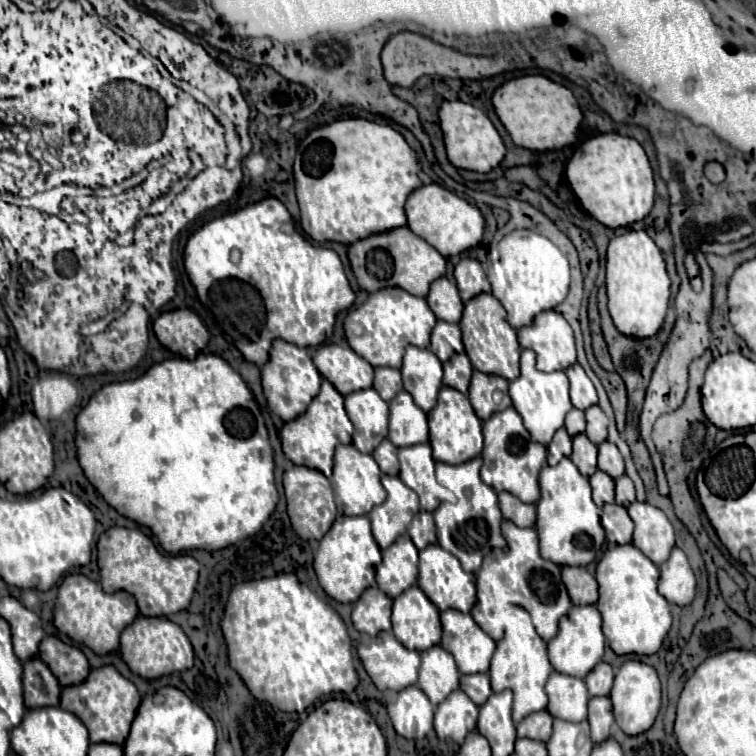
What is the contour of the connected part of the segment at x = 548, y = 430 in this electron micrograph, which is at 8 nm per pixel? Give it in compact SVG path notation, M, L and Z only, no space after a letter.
M524 349L520 357L520 375L516 381L510 381L510 399L514 409L520 413L524 427L528 429L530 437L542 445L548 445L554 433L564 425L566 413L572 409L568 397L568 377L566 373L542 373L536 369L536 353L532 349Z

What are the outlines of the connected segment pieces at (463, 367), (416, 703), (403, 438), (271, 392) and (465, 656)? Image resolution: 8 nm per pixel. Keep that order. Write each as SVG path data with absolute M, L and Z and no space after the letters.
M456 353L456 357L450 357L444 363L444 385L458 389L460 393L466 395L470 377L472 377L472 363L466 353Z
M410 685L388 703L388 715L398 735L406 739L424 739L432 729L434 705L420 687Z
M400 391L392 399L388 439L396 447L410 447L410 445L418 445L418 443L428 443L426 413L414 403L412 395L406 391Z
M276 339L272 343L270 359L262 367L262 387L264 387L264 397L268 401L268 409L274 415L278 415L284 421L292 421L294 417L298 417L320 391L320 383L322 383L322 377L314 367L312 357L308 355L306 349L296 347L282 339Z
M448 609L440 613L442 621L442 641L440 645L452 653L456 659L458 671L464 675L486 673L496 643L486 635L470 613L460 613Z

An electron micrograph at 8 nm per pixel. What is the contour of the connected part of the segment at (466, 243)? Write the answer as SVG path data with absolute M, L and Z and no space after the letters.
M438 183L422 185L414 189L408 195L408 201L404 205L408 227L412 233L422 237L428 245L432 245L440 255L450 257L450 255L460 255L462 251L476 247L482 239L484 233L484 217L478 207L470 205L466 199L460 199L446 187Z

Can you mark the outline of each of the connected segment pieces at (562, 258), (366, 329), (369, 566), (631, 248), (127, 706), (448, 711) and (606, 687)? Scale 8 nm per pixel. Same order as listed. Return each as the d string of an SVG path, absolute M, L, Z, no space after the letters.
M512 231L489 248L484 267L491 293L504 305L508 323L514 329L530 325L532 319L548 309L560 305L570 287L570 265L566 255L544 235L534 231Z
M384 287L376 293L370 293L368 299L356 309L348 313L352 321L360 325L344 325L344 335L348 339L348 345L354 349L360 357L364 357L372 367L394 367L400 369L404 349L408 345L416 347L428 347L430 345L430 331L436 325L436 317L430 311L426 299L410 295L408 291L400 287Z
M338 515L332 523L330 531L322 537L320 547L314 555L314 571L322 585L322 589L340 603L354 603L360 593L368 587L372 587L374 581L374 569L382 561L380 547L376 545L370 529L368 517L348 517Z
M630 231L610 241L606 254L608 311L620 333L628 337L652 337L662 327L668 301L670 279L664 257L646 231Z
M112 665L92 669L80 685L64 687L60 693L60 707L76 713L84 721L92 743L116 743L122 745L130 733L130 723L140 705L140 693L132 681L122 677Z
M456 689L436 707L434 729L440 739L450 737L460 745L464 737L476 729L476 719L478 707L470 701L464 691Z
M600 663L600 665L596 665L596 669L592 669L592 673L588 673L588 677L584 681L586 681L590 697L608 695L612 689L612 683L614 683L614 671L608 663Z

